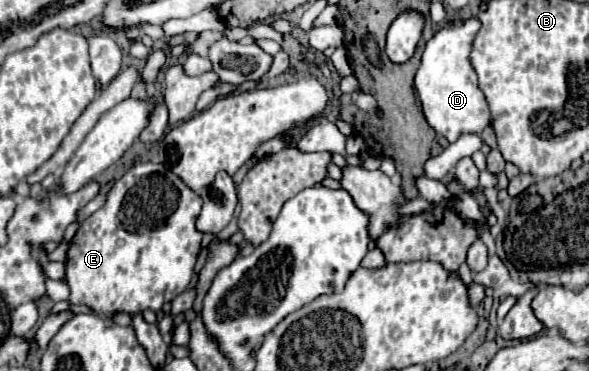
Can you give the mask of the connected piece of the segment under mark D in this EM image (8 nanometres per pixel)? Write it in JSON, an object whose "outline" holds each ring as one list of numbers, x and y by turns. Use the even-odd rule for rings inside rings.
{"outline":[[478,18,448,22,426,42,420,68,414,77,415,89,428,124,448,142,456,142,464,132,480,134,490,124,490,110,470,64,470,50,478,30]]}

